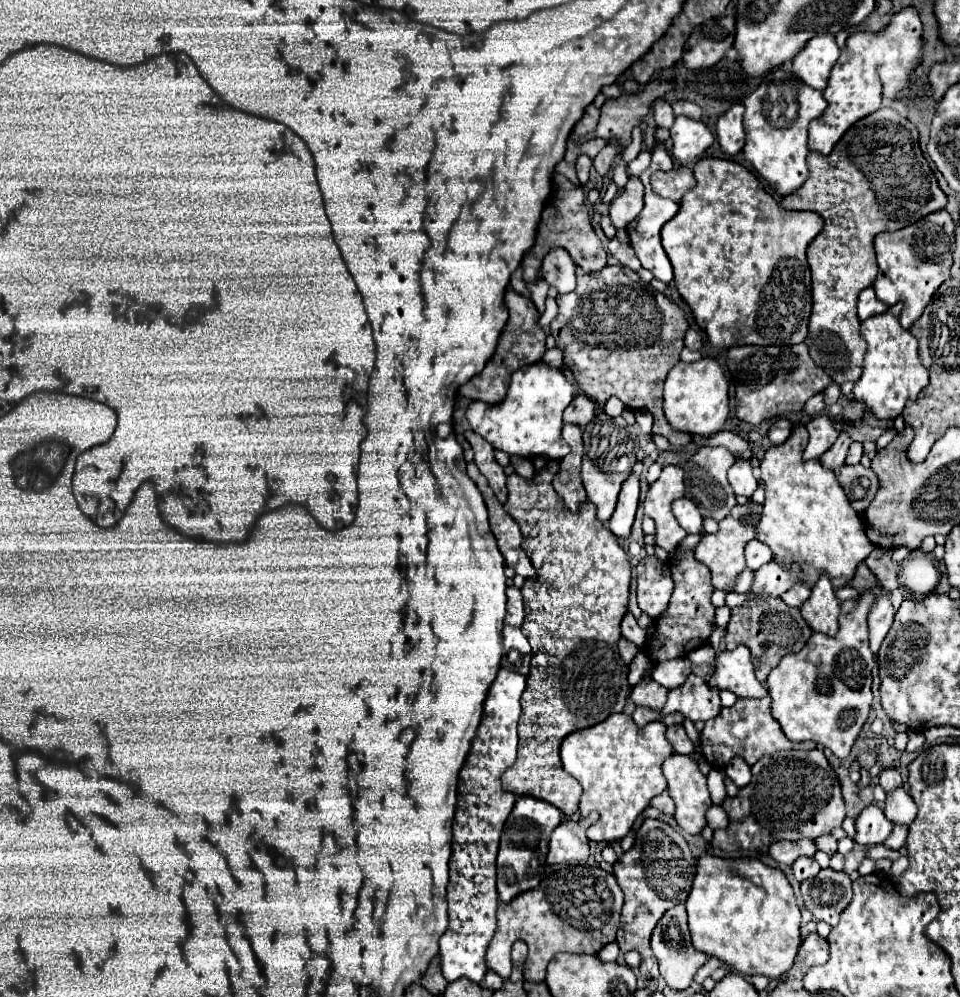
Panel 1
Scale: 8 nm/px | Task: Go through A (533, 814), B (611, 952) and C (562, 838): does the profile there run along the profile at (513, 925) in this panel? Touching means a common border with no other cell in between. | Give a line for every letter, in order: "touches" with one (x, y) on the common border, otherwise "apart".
A: touches (523, 893)
B: touches (605, 946)
C: touches (574, 865)

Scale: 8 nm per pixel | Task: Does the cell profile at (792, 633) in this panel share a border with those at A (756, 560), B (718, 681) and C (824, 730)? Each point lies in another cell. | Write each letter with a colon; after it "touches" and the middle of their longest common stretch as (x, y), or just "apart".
A: apart
B: touches (751, 661)
C: touches (785, 656)

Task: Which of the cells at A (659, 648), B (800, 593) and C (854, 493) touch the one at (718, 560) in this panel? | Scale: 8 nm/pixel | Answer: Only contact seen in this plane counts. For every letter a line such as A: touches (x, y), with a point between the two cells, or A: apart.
A: touches (706, 566)
B: apart
C: apart

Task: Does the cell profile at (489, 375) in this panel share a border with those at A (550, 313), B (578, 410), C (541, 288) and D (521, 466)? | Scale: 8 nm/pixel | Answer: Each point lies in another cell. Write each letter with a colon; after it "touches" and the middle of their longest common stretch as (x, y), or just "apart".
A: touches (540, 325)
B: apart
C: touches (534, 305)
D: apart

